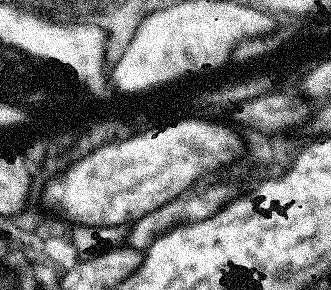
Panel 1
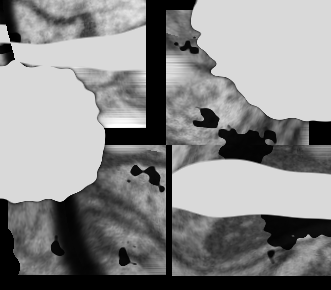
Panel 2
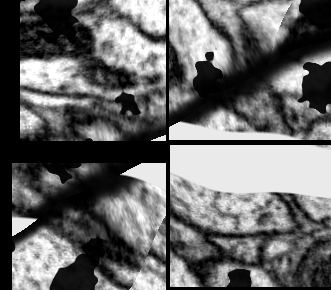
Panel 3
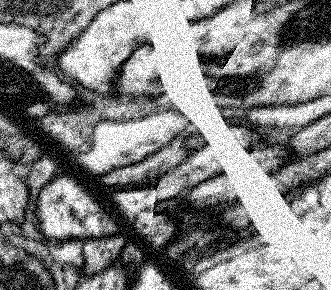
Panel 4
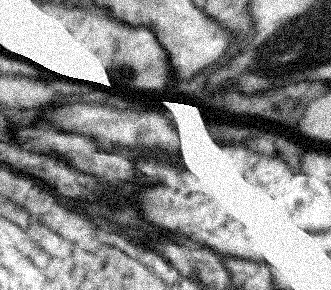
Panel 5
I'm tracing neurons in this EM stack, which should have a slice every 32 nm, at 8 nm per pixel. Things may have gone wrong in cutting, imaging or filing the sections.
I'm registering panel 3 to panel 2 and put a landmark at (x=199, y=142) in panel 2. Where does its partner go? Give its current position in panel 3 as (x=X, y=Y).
(x=223, y=227)

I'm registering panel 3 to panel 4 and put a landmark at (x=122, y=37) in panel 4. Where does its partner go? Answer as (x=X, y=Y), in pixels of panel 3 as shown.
(x=177, y=23)

